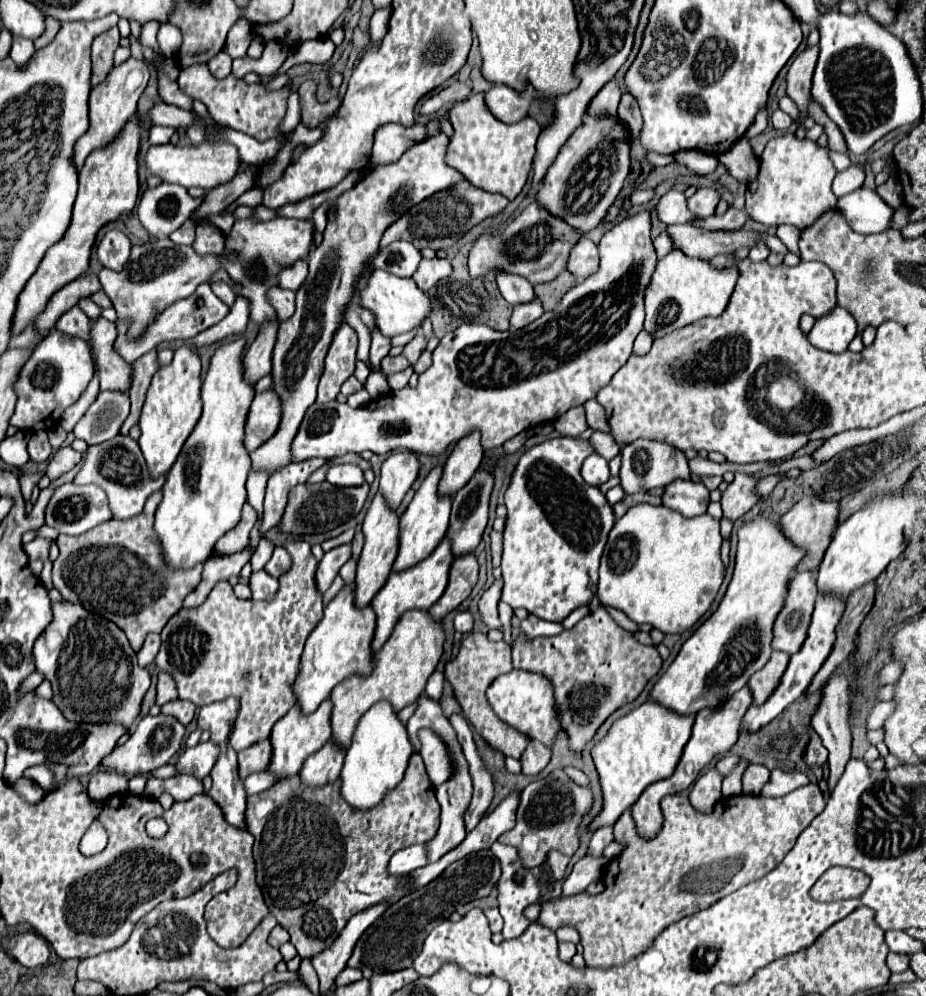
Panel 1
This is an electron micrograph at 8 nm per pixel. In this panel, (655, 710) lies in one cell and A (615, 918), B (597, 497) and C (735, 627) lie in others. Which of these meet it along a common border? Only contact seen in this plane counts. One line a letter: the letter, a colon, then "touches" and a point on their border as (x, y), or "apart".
A: touches (620, 815)
B: apart
C: touches (669, 709)

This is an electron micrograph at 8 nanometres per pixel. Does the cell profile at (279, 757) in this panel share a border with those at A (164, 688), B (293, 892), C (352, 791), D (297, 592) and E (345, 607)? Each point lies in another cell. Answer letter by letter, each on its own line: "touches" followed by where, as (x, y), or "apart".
A: apart
B: touches (287, 777)
C: apart
D: touches (279, 719)
E: touches (312, 711)

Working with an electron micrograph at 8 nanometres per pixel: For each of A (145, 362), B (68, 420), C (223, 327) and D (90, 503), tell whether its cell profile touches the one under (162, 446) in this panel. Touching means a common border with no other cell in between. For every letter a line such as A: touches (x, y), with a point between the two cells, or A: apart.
A: touches (146, 394)
B: apart
C: touches (190, 346)
D: apart

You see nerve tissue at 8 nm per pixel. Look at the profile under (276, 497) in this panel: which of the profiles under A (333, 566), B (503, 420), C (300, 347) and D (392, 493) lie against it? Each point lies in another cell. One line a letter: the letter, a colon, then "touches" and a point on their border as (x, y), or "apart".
A: apart
B: touches (309, 458)
C: touches (281, 468)
D: apart

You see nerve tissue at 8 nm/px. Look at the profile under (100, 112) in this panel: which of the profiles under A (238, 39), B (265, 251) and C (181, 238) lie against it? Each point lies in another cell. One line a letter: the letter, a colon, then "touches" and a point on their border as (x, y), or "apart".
A: apart
B: apart
C: apart

